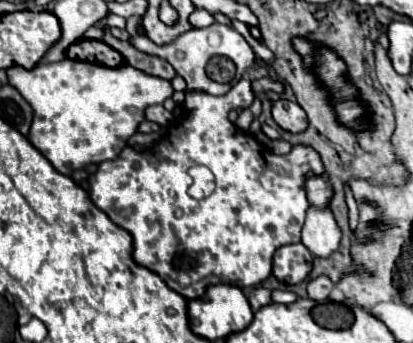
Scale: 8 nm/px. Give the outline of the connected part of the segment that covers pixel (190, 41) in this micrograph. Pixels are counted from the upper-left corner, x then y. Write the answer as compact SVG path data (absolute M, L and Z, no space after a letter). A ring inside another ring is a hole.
M210 28L208 32L188 32L188 34L180 34L176 38L176 42L168 42L168 46L156 46L150 38L144 38L144 36L138 36L138 38L132 38L134 46L150 56L160 56L160 58L166 58L174 68L176 68L176 74L180 74L188 88L190 90L204 90L208 94L216 94L216 96L222 96L226 94L244 74L244 70L252 68L252 62L254 62L254 52L250 48L250 44L242 38L240 32L236 32L234 28ZM212 56L226 56L230 58L234 64L236 64L236 76L232 82L228 84L218 84L214 80L210 80L206 76L206 64Z

